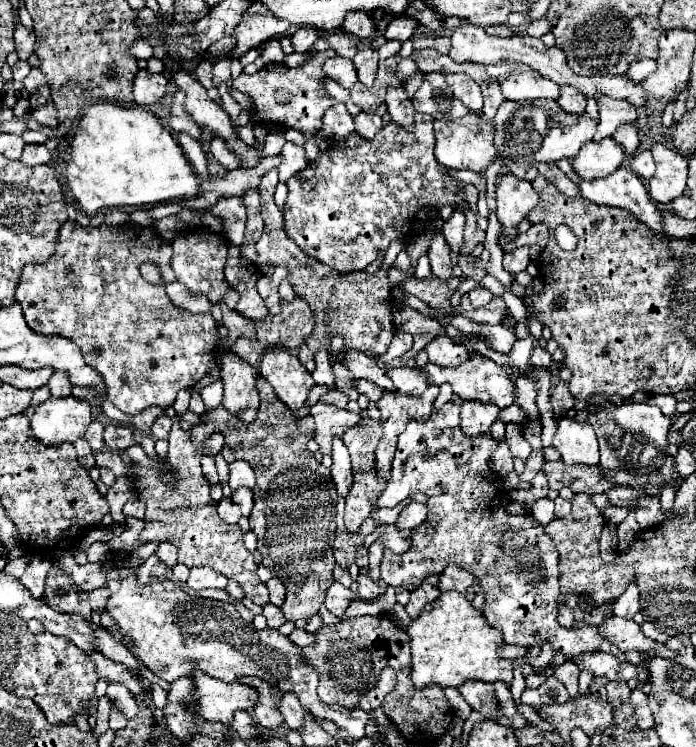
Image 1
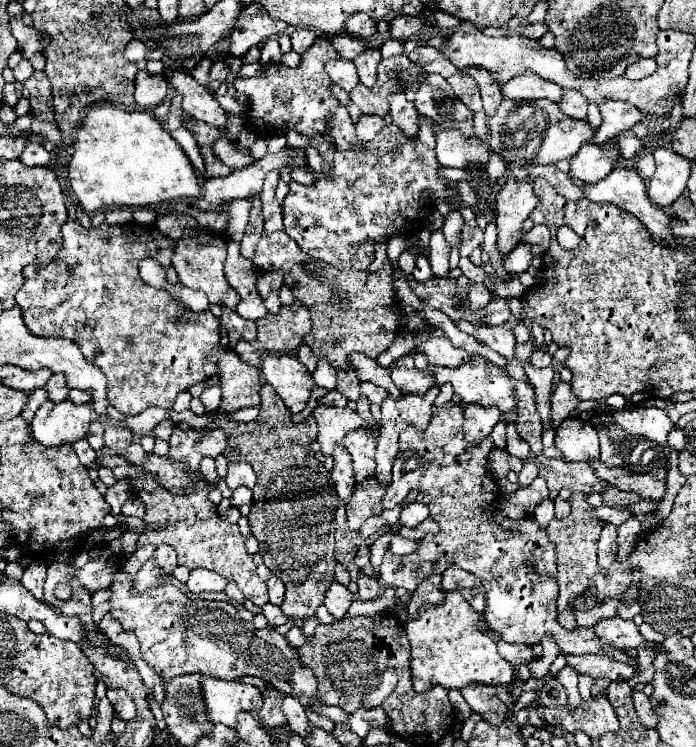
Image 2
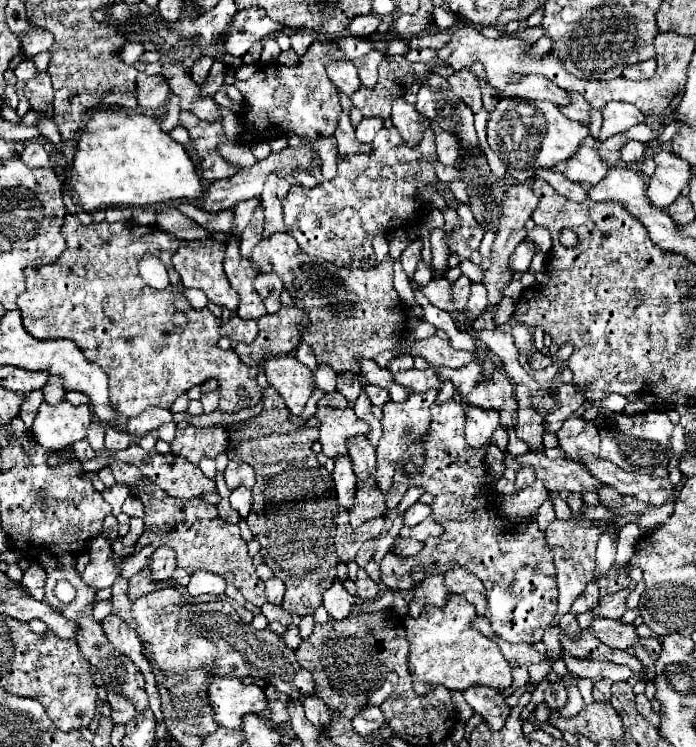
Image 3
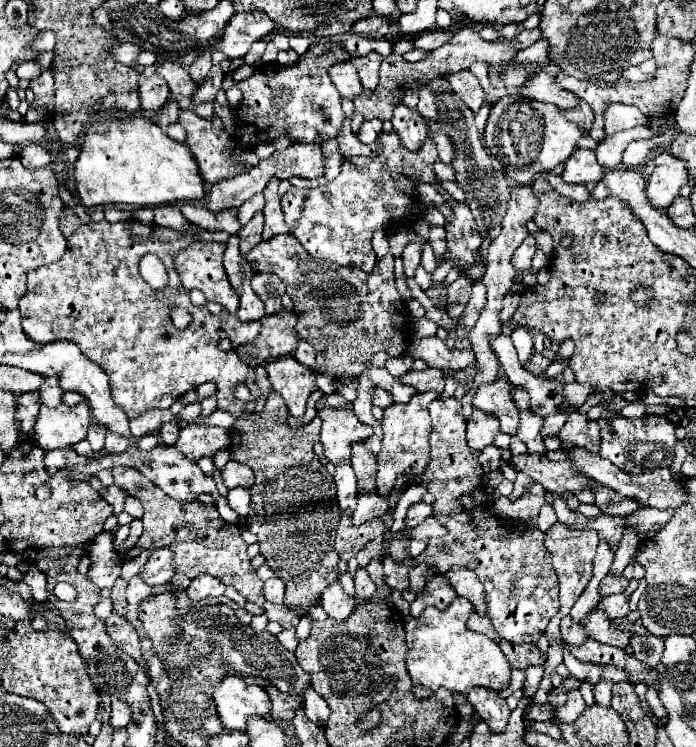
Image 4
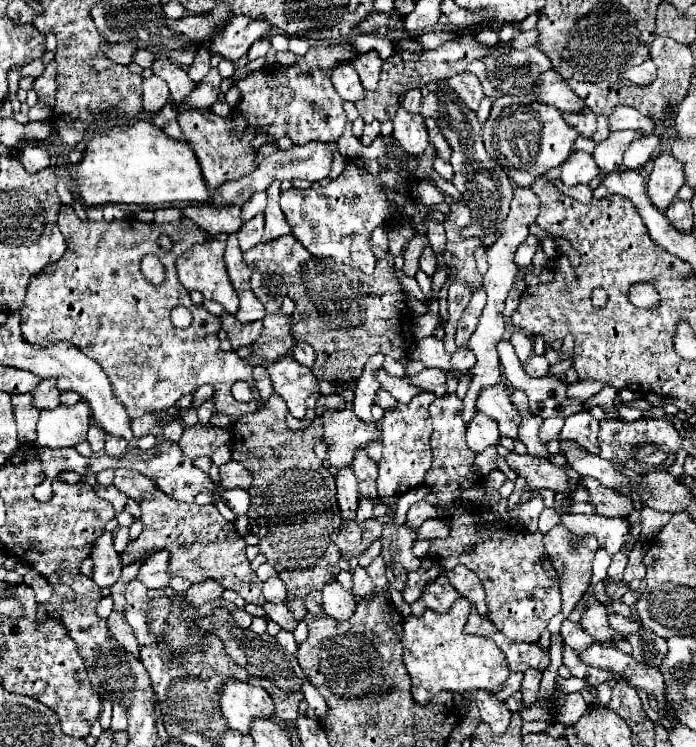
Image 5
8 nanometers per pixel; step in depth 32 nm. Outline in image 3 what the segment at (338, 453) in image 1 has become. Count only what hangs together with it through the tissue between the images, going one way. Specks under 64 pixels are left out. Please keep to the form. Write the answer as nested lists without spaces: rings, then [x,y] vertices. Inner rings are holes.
[[[336,456],[336,464],[334,464],[334,484],[336,484],[336,496],[342,508],[350,508],[352,506],[352,496],[356,492],[356,476],[352,472],[352,460],[350,456]]]

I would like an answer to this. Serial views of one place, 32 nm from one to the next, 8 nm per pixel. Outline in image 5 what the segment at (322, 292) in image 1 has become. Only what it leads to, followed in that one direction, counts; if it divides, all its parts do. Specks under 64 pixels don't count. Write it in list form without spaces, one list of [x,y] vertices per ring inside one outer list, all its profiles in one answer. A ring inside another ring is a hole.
[[[280,236],[272,242],[262,242],[248,250],[244,254],[244,262],[252,270],[260,272],[276,272],[284,284],[288,286],[288,296],[296,304],[296,324],[292,326],[292,332],[298,340],[306,340],[314,352],[316,352],[316,362],[312,372],[318,378],[326,378],[330,382],[340,382],[340,380],[356,380],[360,378],[366,360],[372,354],[388,354],[396,360],[408,356],[408,348],[412,346],[412,312],[408,310],[406,298],[400,292],[398,278],[392,272],[392,264],[382,258],[376,262],[374,274],[364,274],[358,268],[330,262],[330,260],[316,260],[314,256],[308,256],[304,248],[300,248],[300,242],[294,240],[294,236]]]

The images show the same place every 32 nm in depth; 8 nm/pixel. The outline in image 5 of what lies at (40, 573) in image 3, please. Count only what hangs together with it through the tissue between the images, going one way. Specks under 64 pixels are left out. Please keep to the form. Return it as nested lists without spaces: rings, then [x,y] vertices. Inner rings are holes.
[[[30,570],[30,574],[24,576],[24,582],[34,590],[34,594],[36,594],[36,602],[40,602],[40,604],[48,604],[50,596],[52,596],[52,588],[50,588],[48,580],[44,580],[44,576],[40,576],[40,574],[36,574],[34,570]]]

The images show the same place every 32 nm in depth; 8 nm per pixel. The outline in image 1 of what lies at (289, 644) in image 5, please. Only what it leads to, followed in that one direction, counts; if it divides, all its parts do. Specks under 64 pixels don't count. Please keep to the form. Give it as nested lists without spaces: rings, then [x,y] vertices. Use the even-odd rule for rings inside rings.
[[[294,630],[290,636],[288,636],[294,644],[298,644],[298,646],[302,646],[302,648],[306,648],[306,646],[312,646],[314,642],[316,642],[316,634],[312,634],[312,632],[306,632],[306,630]]]

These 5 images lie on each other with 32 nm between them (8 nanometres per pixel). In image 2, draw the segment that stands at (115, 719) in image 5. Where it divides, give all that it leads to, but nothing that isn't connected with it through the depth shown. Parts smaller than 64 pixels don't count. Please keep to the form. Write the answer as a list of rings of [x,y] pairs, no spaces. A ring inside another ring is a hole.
[[[116,686],[116,688],[108,688],[108,700],[114,706],[114,712],[122,718],[122,720],[132,720],[136,716],[136,704],[134,700],[128,696],[128,692],[124,692],[124,688]]]

